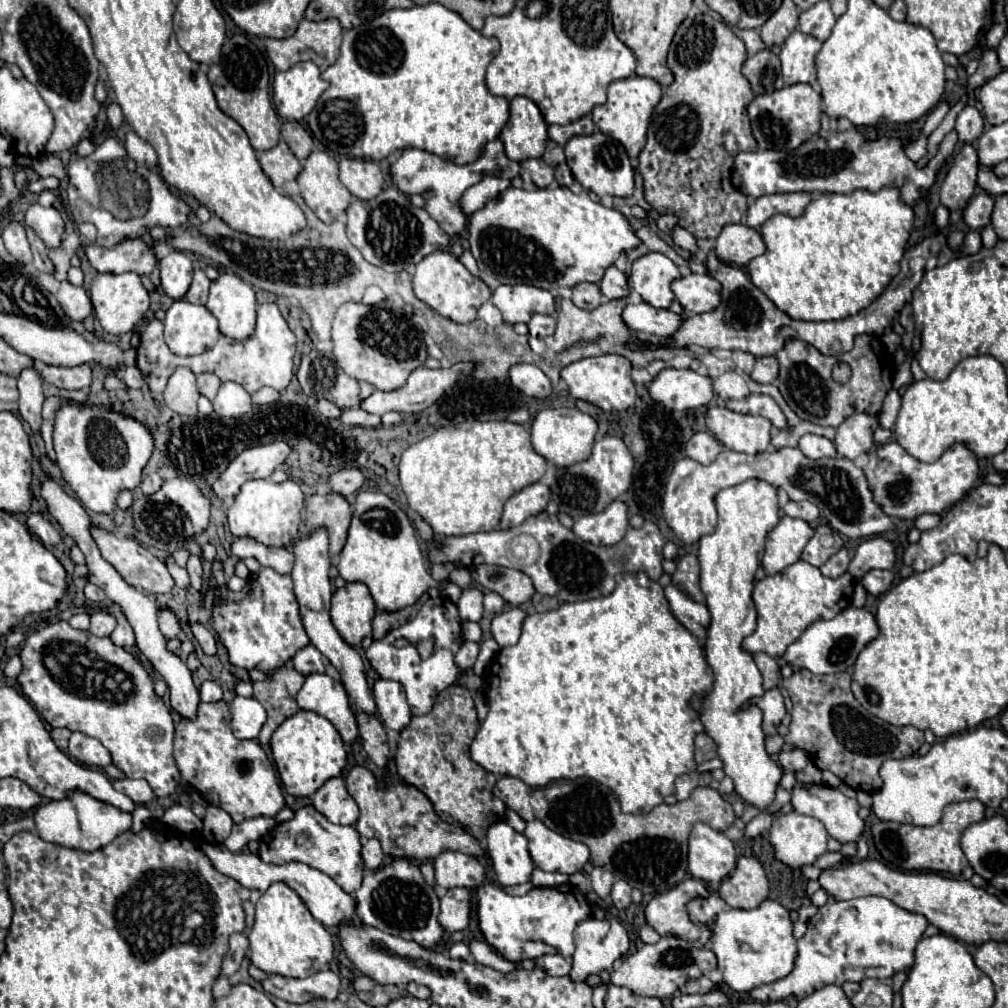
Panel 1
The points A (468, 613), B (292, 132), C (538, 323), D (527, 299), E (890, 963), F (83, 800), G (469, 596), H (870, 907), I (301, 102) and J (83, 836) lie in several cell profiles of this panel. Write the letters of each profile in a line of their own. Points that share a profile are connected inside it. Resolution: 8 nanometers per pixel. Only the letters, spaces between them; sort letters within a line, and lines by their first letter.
A G
B
C
D
E H
F J
I

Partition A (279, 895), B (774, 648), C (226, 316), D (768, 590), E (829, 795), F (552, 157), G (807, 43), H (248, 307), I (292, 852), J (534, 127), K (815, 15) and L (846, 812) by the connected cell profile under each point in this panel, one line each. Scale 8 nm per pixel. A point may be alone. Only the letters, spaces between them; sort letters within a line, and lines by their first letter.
A
B D
C H
E L
F
G
I
J
K

